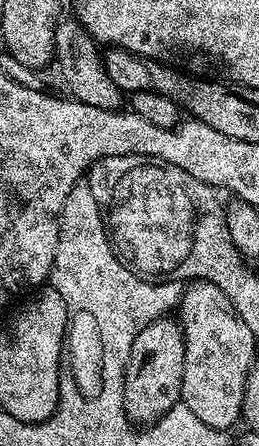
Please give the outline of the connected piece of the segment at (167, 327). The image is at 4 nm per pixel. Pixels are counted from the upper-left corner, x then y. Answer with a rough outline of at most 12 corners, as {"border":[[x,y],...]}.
{"border":[[180,323],[143,326],[125,367],[125,412],[149,426],[178,407]]}

